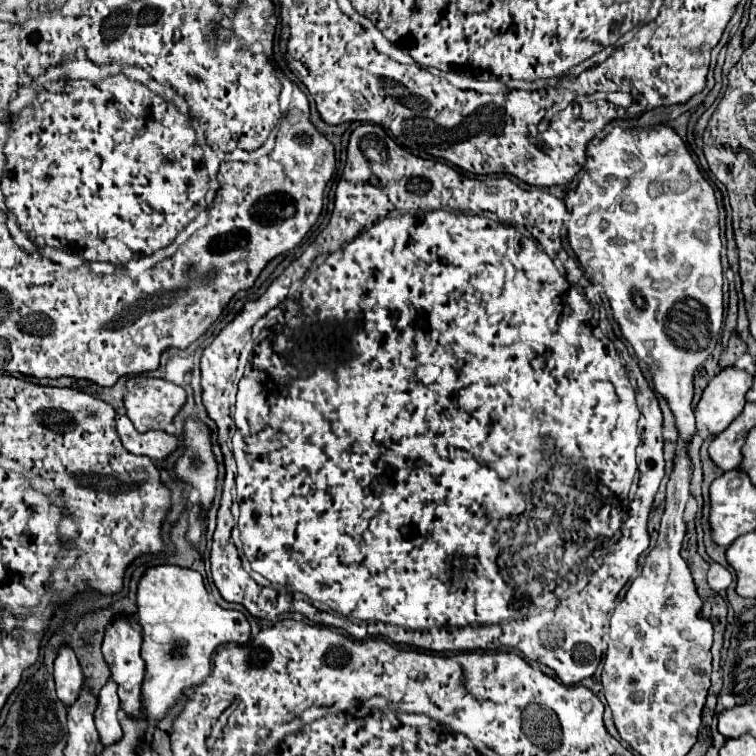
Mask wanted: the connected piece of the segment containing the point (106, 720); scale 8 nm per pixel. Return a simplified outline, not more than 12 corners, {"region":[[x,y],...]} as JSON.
{"region":[[116,684],[100,692],[96,730],[104,748],[122,738]]}

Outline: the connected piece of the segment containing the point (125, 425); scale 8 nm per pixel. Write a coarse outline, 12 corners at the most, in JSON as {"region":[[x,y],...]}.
{"region":[[128,416],[116,428],[128,452],[166,460],[180,448],[178,436],[138,432]]}

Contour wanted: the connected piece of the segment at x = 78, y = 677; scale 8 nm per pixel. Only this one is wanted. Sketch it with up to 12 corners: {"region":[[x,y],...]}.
{"region":[[68,646],[54,662],[58,700],[70,708],[84,686]]}

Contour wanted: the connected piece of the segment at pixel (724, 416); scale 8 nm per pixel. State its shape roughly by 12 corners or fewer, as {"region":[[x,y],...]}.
{"region":[[726,368],[696,404],[696,430],[718,436],[744,410],[752,374]]}

